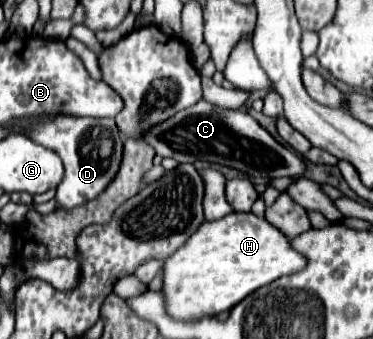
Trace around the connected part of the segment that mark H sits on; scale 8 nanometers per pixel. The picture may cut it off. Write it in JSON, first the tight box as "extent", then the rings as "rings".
{"extent":[163,213,307,319],"rings":[[[229,213],[223,219],[217,221],[205,221],[187,241],[181,249],[177,249],[175,255],[171,255],[165,261],[163,267],[163,293],[167,297],[167,311],[175,319],[201,319],[205,315],[219,315],[221,311],[233,309],[239,301],[243,301],[249,293],[257,291],[263,285],[273,283],[275,279],[283,275],[293,275],[301,269],[305,269],[307,259],[303,253],[295,251],[291,241],[275,229],[265,219],[253,215],[253,213]]]}

